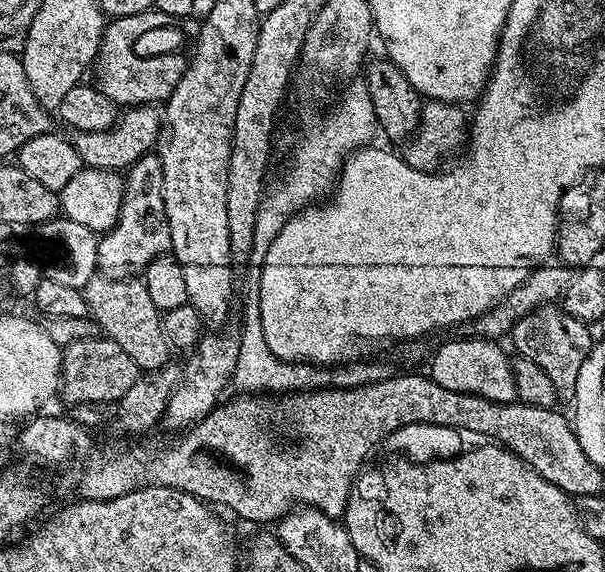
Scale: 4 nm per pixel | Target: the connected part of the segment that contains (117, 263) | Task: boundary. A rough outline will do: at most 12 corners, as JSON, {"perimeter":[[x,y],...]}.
{"perimeter":[[163,164],[127,171],[119,220],[100,235],[97,268],[137,276],[170,253]]}

